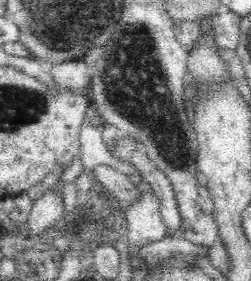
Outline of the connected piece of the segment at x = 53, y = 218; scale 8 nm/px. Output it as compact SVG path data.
M46 190L44 194L33 202L32 208L27 216L27 220L20 224L25 224L26 236L37 236L44 233L53 223L56 223L64 215L64 201L62 196L54 190Z

